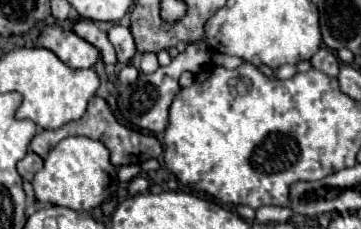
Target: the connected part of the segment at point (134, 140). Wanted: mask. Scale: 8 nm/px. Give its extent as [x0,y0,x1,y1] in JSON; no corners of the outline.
[30,97,164,167]

